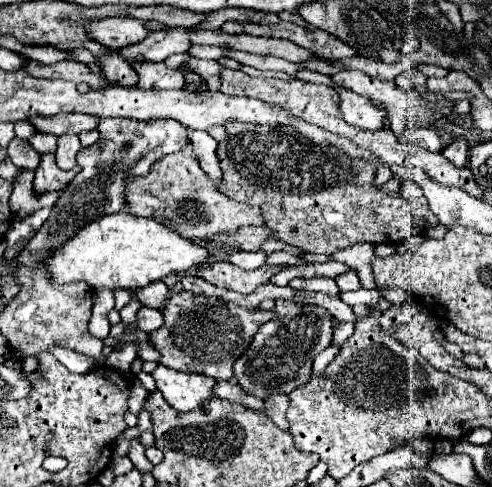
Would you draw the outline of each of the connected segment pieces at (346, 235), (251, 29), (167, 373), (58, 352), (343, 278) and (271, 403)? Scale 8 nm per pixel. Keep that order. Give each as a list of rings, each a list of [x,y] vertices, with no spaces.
[[[230,120],[224,128],[226,140],[218,142],[216,148],[222,168],[222,184],[218,190],[230,200],[258,206],[264,216],[264,226],[268,226],[278,240],[290,246],[298,246],[310,254],[334,254],[336,250],[362,242],[402,242],[438,226],[438,220],[432,216],[424,196],[404,198],[400,190],[392,194],[382,192],[374,184],[376,164],[368,164],[368,160],[348,160],[348,156],[344,156],[344,152],[336,152],[336,148],[304,140],[304,136],[294,128],[240,124],[238,120]]]
[[[226,22],[224,32],[228,34],[252,34],[252,36],[270,36],[270,38],[286,38],[292,40],[294,44],[316,52],[316,56],[328,58],[328,60],[342,60],[342,58],[350,58],[356,56],[356,50],[350,48],[346,42],[342,42],[340,38],[318,30],[318,28],[302,28],[296,26],[292,22],[278,22],[278,24],[240,24],[240,22]]]
[[[162,364],[156,366],[152,378],[164,400],[178,412],[190,412],[198,408],[204,400],[212,398],[212,388],[216,384],[216,380],[212,380],[210,376],[176,372]]]
[[[60,346],[50,348],[50,352],[52,352],[54,358],[60,360],[70,372],[88,372],[88,370],[96,368],[96,362],[90,360],[88,356],[84,356],[84,354],[76,354],[76,352],[66,350],[66,348],[60,348]]]
[[[348,270],[346,274],[340,274],[334,280],[336,280],[336,284],[338,284],[340,290],[360,290],[362,288],[356,270]]]
[[[276,394],[276,396],[270,396],[268,400],[264,400],[264,412],[282,430],[288,430],[286,408],[288,408],[288,396],[284,396],[284,394]]]

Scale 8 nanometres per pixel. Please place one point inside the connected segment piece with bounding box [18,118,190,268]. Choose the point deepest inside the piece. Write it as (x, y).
(125, 146)

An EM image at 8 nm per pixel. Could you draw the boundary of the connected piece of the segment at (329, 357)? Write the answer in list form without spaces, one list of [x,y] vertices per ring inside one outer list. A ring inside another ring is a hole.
[[[330,344],[328,346],[328,350],[324,350],[322,354],[318,354],[316,358],[314,358],[314,374],[322,374],[324,372],[324,368],[334,360],[334,356],[338,354],[338,350],[340,350],[340,346],[338,344]]]

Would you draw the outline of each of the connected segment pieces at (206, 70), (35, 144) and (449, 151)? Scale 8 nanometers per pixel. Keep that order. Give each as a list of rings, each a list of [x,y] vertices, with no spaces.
[[[190,56],[184,64],[180,64],[180,70],[190,70],[190,72],[198,74],[208,84],[210,90],[218,90],[218,86],[220,86],[218,74],[220,74],[222,66],[216,60],[198,60],[198,58]]]
[[[36,134],[28,142],[36,152],[56,152],[56,140],[58,138],[52,134]]]
[[[454,138],[454,140],[450,140],[450,142],[444,146],[442,154],[444,154],[452,164],[464,168],[464,166],[466,166],[466,160],[468,160],[468,140],[466,140],[466,138]]]

